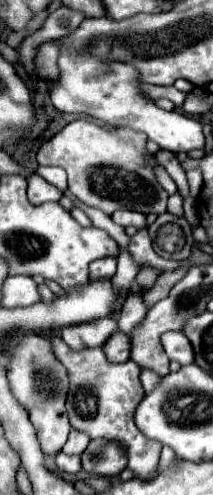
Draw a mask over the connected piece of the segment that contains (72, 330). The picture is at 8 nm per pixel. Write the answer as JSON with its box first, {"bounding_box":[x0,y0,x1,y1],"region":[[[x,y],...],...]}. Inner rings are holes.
{"bounding_box":[61,317,117,351],"region":[[[103,317],[103,319],[77,323],[77,325],[67,325],[61,331],[61,337],[71,349],[79,351],[79,349],[85,349],[85,347],[105,345],[105,341],[109,339],[109,335],[115,329],[117,329],[117,321],[111,319],[111,317]]]}

